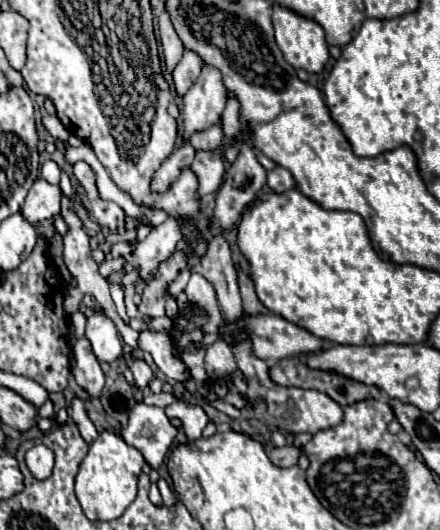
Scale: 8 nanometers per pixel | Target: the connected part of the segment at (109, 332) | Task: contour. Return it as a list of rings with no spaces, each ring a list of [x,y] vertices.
[[[92,313],[86,323],[86,339],[90,341],[92,353],[100,363],[114,363],[122,355],[122,341],[118,339],[116,325],[104,313]]]

